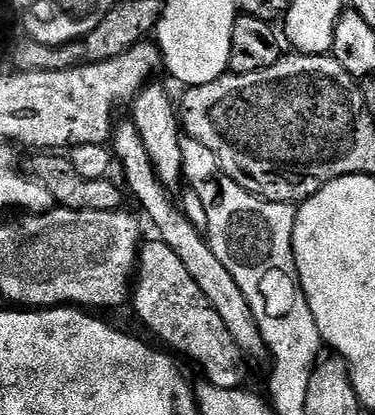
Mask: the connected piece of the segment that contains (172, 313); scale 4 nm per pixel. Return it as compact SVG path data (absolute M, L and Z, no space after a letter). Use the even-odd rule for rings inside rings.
M152 238L139 249L137 275L133 280L133 304L134 300L136 318L156 336L154 339L172 353L188 356L193 363L199 364L200 370L207 375L204 376L206 383L221 386L221 390L237 390L248 383L248 356L237 342L233 342L233 334L229 334L225 322L221 322L221 314L217 314L209 298L205 298L193 274L185 270L181 258L177 258L161 239Z

